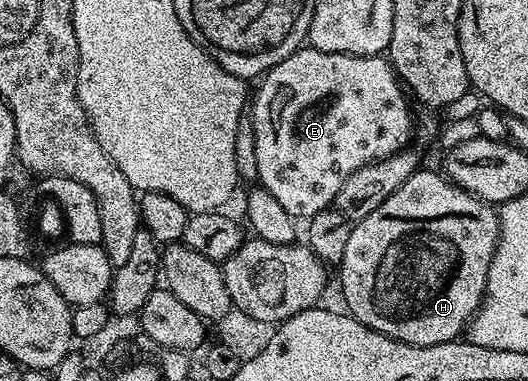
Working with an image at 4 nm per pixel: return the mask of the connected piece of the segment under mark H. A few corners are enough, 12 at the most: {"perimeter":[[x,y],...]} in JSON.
{"perimeter":[[421,168],[353,224],[347,312],[407,345],[459,338],[500,218]]}

